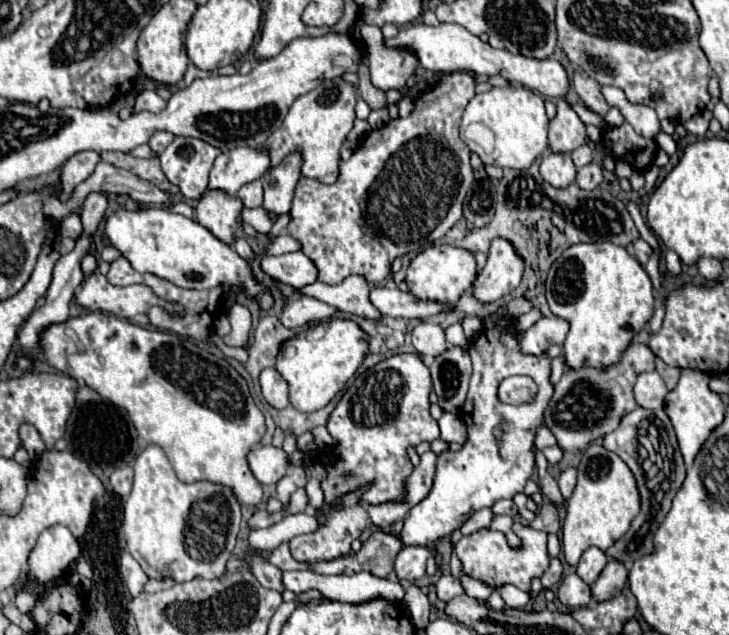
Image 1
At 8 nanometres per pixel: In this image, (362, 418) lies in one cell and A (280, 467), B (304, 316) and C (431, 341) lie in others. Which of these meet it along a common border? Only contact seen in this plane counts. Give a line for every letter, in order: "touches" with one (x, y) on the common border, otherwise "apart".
A: apart
B: apart
C: touches (420, 358)

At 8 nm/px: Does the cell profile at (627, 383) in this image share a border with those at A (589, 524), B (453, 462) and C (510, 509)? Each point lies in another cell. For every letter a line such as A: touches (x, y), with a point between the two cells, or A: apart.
A: touches (588, 446)
B: touches (547, 405)
C: apart

